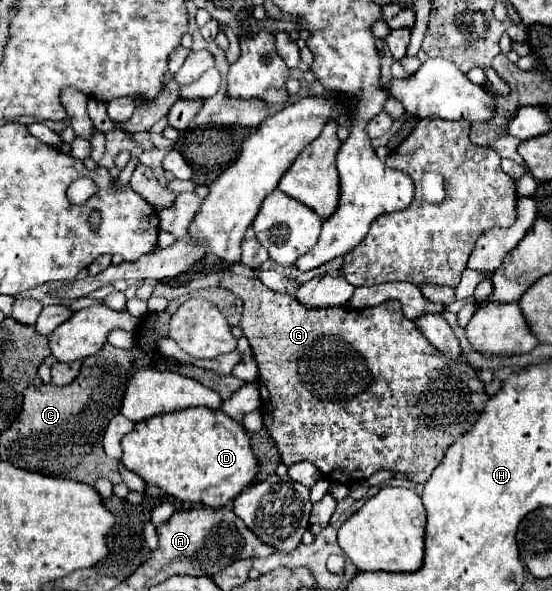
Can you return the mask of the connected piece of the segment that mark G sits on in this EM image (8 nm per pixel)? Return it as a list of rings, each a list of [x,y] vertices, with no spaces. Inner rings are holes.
[[[225,273],[225,277],[221,279],[221,287],[227,287],[229,291],[233,291],[243,301],[241,329],[243,329],[245,337],[249,339],[251,349],[253,349],[255,359],[257,359],[257,365],[259,365],[259,389],[261,389],[261,403],[263,403],[263,407],[261,407],[263,423],[265,423],[269,435],[273,437],[285,467],[291,467],[293,463],[299,463],[299,461],[311,461],[323,473],[325,479],[329,479],[331,483],[341,483],[341,485],[353,485],[361,479],[371,477],[375,471],[381,471],[381,469],[401,471],[411,481],[425,483],[431,477],[433,469],[443,459],[447,447],[473,427],[473,423],[477,421],[477,417],[483,411],[483,405],[489,399],[485,395],[483,383],[477,377],[477,371],[467,363],[459,363],[455,367],[449,361],[449,357],[439,355],[437,349],[417,329],[417,325],[413,321],[405,319],[405,315],[401,313],[399,301],[385,301],[377,307],[365,307],[365,309],[351,309],[351,307],[309,309],[309,307],[299,305],[295,301],[295,297],[291,297],[291,295],[281,295],[281,293],[269,291],[259,279],[251,279],[251,277],[235,275],[235,273],[233,275]],[[431,393],[437,393],[437,401],[427,401],[427,397]]]

